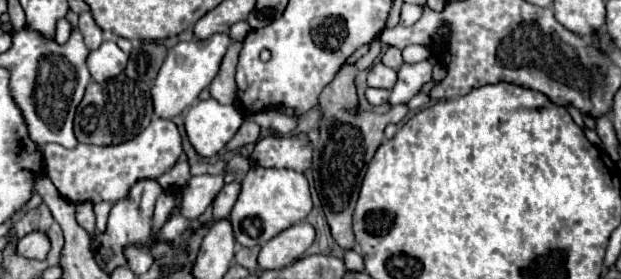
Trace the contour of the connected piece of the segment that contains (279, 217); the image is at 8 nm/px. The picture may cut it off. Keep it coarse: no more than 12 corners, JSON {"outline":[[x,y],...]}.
{"outline":[[255,165],[229,215],[235,241],[265,245],[303,221],[303,173]]}

